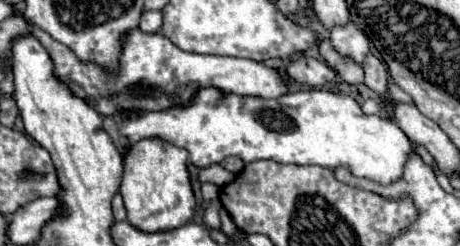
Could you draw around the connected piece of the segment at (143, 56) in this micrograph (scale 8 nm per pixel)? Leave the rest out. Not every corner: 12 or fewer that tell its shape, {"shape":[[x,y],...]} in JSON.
{"shape":[[39,27],[55,73],[101,115],[187,103],[205,85],[281,97],[275,67],[127,31],[117,73]]}

